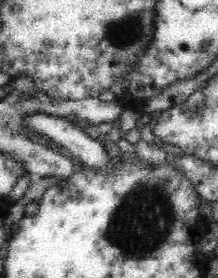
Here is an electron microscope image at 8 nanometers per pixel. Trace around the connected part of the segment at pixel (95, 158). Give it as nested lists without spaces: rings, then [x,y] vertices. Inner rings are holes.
[[[31,113],[21,117],[23,127],[37,131],[37,133],[49,138],[53,143],[59,143],[67,147],[69,156],[78,157],[79,162],[101,169],[111,163],[111,158],[105,152],[103,143],[94,140],[75,128],[65,117],[47,115],[46,113]]]

